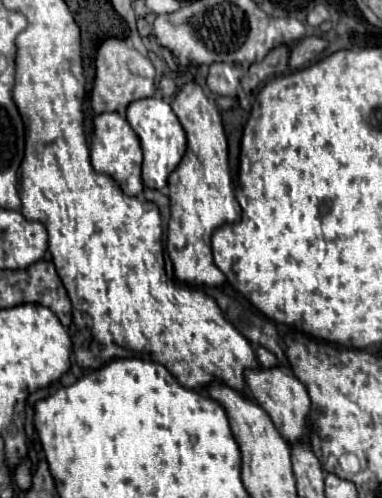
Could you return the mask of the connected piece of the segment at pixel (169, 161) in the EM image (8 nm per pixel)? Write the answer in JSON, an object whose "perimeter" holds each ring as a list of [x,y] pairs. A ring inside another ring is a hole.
{"perimeter":[[[152,96],[152,98],[142,98],[142,100],[132,102],[126,110],[126,120],[132,126],[132,130],[136,132],[136,136],[140,138],[140,146],[144,152],[144,162],[142,162],[144,186],[162,190],[166,186],[168,174],[178,166],[178,162],[182,160],[182,156],[186,152],[186,134],[178,122],[176,114],[172,112],[172,108],[166,100]]]}

